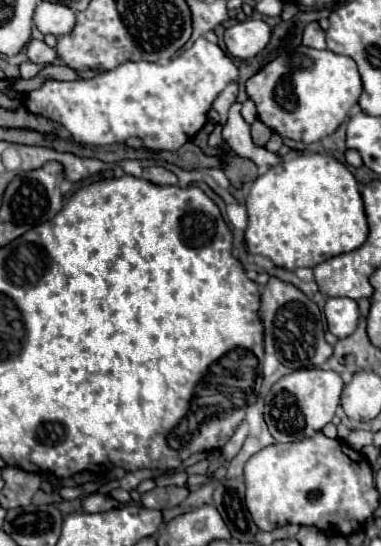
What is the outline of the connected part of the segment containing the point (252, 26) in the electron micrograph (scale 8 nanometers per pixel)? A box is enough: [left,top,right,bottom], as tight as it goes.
[225,19,272,61]

